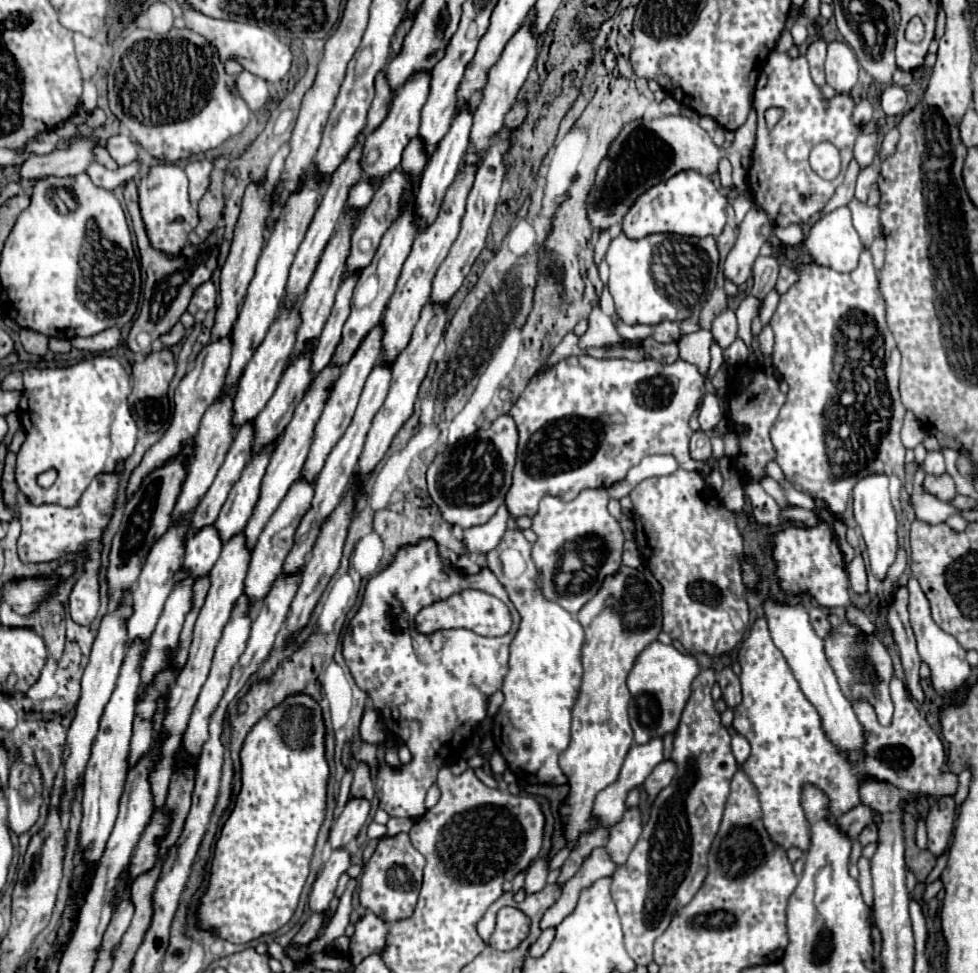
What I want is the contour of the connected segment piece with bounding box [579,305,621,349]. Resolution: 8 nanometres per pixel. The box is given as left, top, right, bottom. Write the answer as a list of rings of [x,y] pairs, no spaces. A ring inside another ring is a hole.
[[[599,305],[593,307],[591,315],[589,315],[589,329],[587,333],[579,338],[579,347],[611,347],[615,343],[619,343],[621,337],[615,331],[615,325],[611,321],[611,317],[607,317]]]

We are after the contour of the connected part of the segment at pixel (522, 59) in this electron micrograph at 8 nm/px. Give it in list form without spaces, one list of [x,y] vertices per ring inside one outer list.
[[[533,13],[527,15],[523,27],[511,37],[511,41],[507,43],[499,63],[489,73],[489,81],[487,81],[485,91],[483,91],[483,101],[477,107],[477,111],[473,113],[473,127],[471,127],[471,135],[469,135],[469,147],[467,147],[467,153],[463,157],[465,165],[475,165],[475,167],[481,165],[481,161],[485,159],[485,153],[489,151],[489,145],[493,145],[493,137],[497,137],[497,133],[505,125],[505,113],[515,103],[521,85],[527,79],[527,73],[529,73],[529,69],[531,69],[531,65],[537,57],[537,39],[529,33],[529,23],[531,21],[533,21]]]

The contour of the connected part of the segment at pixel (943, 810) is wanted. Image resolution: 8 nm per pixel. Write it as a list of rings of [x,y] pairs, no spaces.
[[[941,797],[933,803],[929,817],[927,817],[927,835],[929,835],[929,851],[939,857],[943,853],[943,849],[947,847],[947,841],[951,837],[951,829],[953,829],[953,813],[955,809],[955,801],[953,797]]]

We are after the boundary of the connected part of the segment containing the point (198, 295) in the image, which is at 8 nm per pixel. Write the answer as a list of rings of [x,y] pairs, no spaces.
[[[211,281],[203,283],[203,285],[195,291],[195,295],[193,295],[191,303],[189,303],[189,313],[195,315],[199,309],[205,309],[205,311],[213,309],[213,307],[215,307],[215,299],[217,299],[215,285],[213,285]]]

